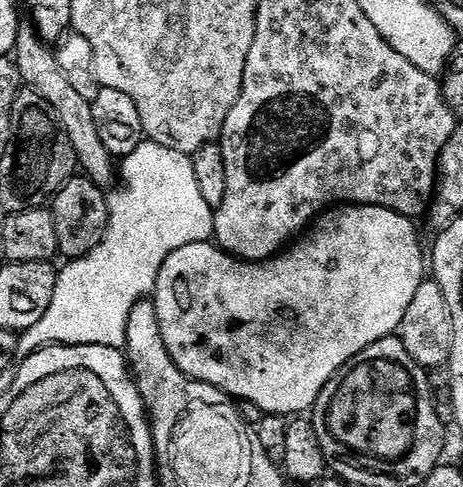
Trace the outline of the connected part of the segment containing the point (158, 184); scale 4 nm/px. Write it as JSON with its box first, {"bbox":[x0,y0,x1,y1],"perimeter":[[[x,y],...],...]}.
{"bbox":[19,141,215,356],"perimeter":[[[143,141],[121,160],[120,183],[121,179],[122,187],[115,186],[108,195],[110,220],[102,243],[58,271],[52,305],[32,329],[21,332],[19,356],[51,345],[125,348],[128,317],[141,304],[138,302],[153,292],[164,261],[184,245],[214,239],[215,208],[204,201],[200,185],[196,185],[191,156]]]}

